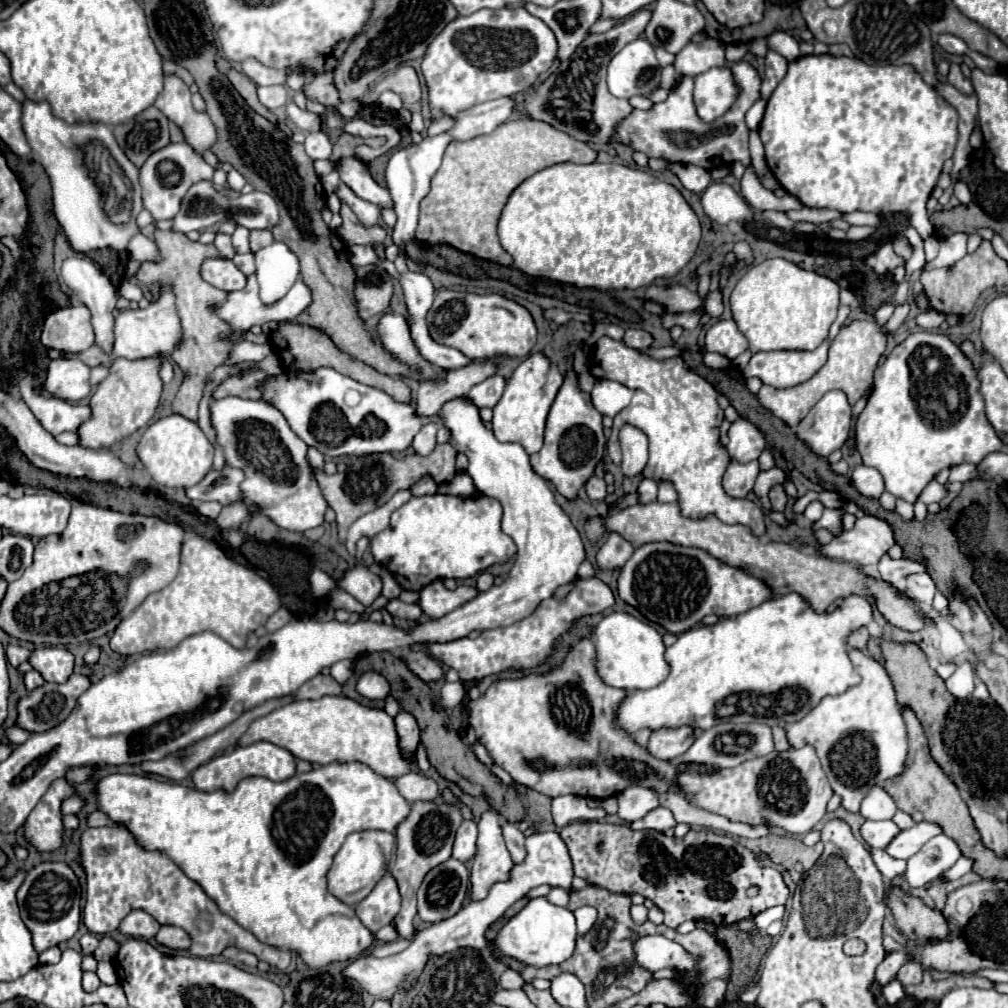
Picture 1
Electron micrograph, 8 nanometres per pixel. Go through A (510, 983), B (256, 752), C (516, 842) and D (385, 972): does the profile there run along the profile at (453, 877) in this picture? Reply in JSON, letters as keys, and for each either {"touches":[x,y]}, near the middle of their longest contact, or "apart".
{"A":"apart","B":"apart","C":"apart","D":{"touches":[446,919]}}

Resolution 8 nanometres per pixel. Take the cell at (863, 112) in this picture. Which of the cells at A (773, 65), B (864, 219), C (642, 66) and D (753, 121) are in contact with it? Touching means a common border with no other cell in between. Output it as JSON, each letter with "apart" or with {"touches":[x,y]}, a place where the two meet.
{"A":{"touches":[779,83]},"B":{"touches":[862,211]},"C":"apart","D":{"touches":[762,116]}}

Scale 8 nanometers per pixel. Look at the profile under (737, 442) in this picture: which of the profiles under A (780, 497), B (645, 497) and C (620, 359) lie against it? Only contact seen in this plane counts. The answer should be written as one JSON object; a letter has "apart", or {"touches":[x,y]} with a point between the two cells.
{"A":"apart","B":"apart","C":{"touches":[727,452]}}

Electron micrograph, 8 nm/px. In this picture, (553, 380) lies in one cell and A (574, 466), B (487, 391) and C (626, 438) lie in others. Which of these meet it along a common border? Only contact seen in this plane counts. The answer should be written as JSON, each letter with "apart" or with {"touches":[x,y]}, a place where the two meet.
{"A":{"touches":[547,417]},"B":{"touches":[501,395]},"C":"apart"}

